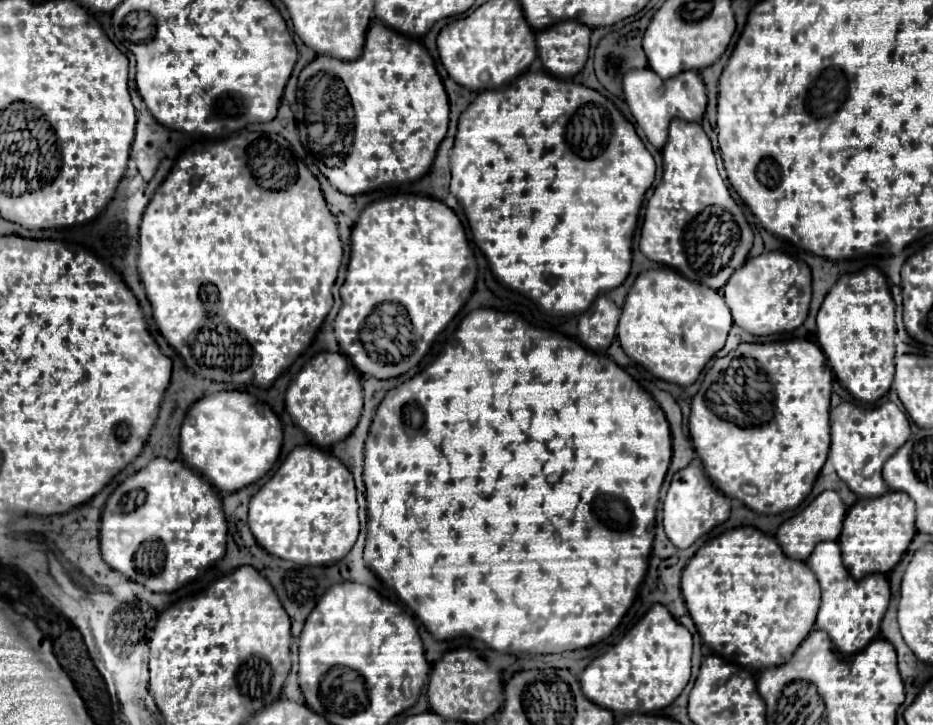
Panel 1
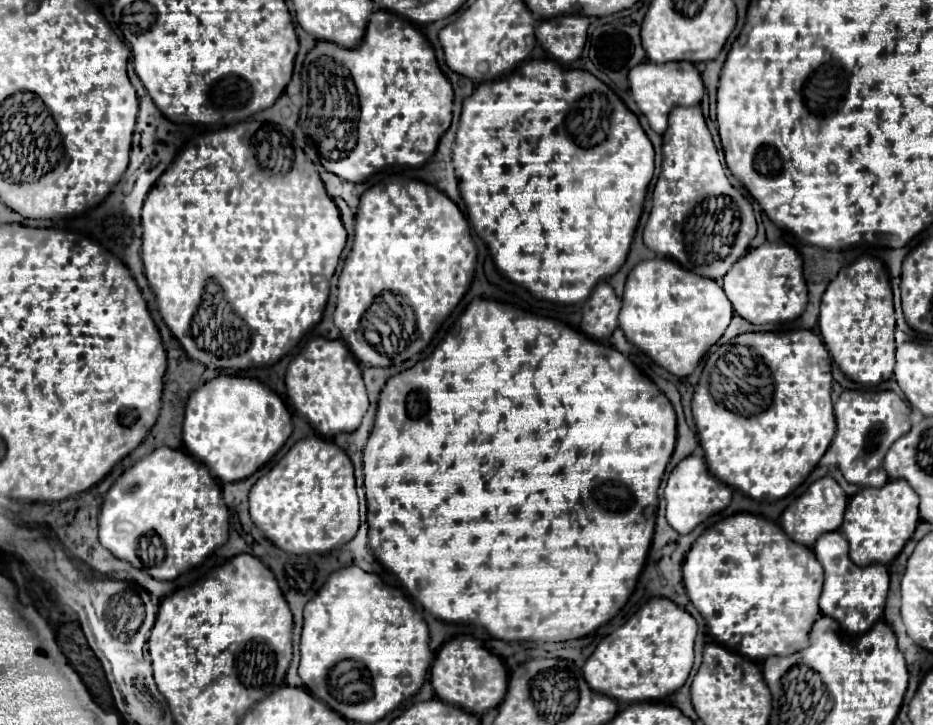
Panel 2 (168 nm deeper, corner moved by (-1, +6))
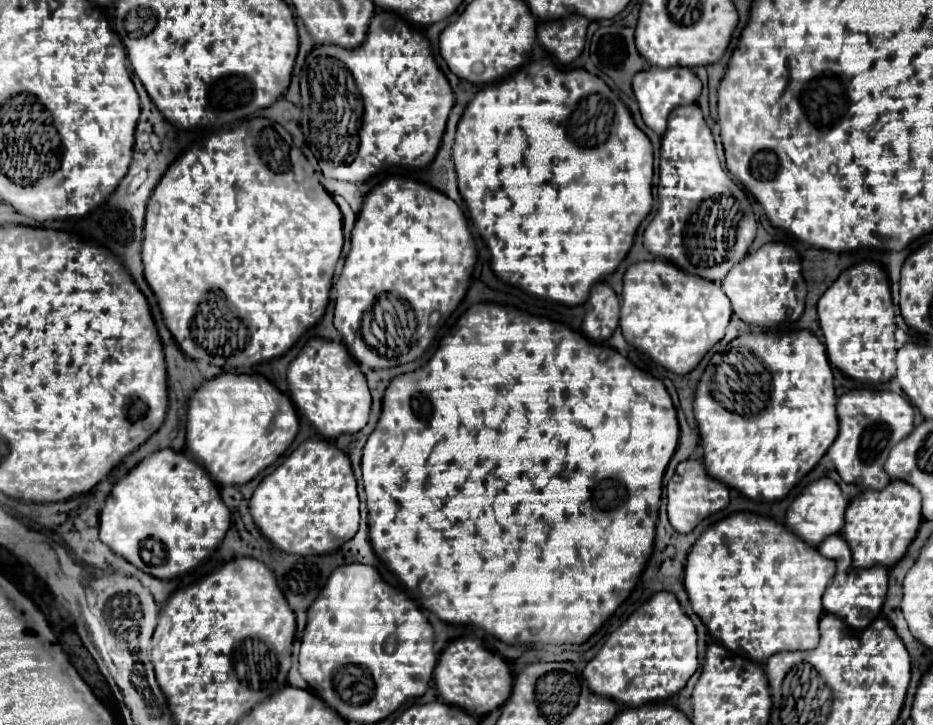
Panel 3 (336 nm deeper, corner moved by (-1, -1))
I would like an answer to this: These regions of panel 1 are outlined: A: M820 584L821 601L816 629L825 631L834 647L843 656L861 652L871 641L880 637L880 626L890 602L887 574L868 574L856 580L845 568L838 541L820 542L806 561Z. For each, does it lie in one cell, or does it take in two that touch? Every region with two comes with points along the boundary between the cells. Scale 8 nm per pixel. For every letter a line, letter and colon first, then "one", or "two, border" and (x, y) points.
A: one

